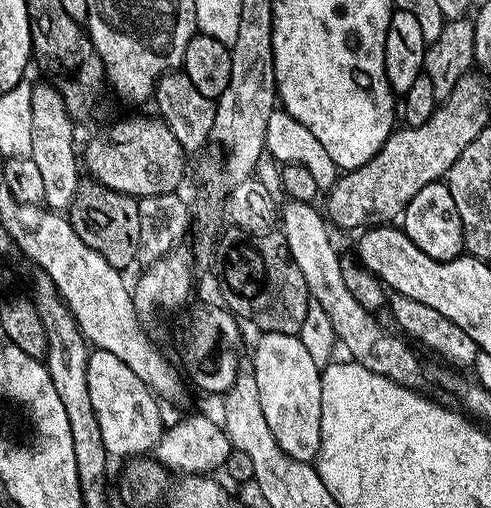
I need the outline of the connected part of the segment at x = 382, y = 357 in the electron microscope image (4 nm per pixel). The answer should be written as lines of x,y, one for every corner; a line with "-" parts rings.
289,199
287,203
288,205
285,208
283,205
282,208
282,231
288,249
294,262
298,262
298,270
302,270
302,278
306,278
309,297
322,305
322,310
325,311
326,317
330,318
330,323
336,331
337,341
342,346
344,343
345,350
349,352
345,353
355,363
366,366
366,370
374,370
374,374
390,378
390,382
419,389
424,380
424,368
420,365
415,350
411,348
413,345
391,327
383,328
376,321
377,317
363,309
354,295
350,294
349,287
345,285
340,273
342,260
336,257
336,248
328,237
329,225
321,209
319,212
315,203
307,204
293,199

